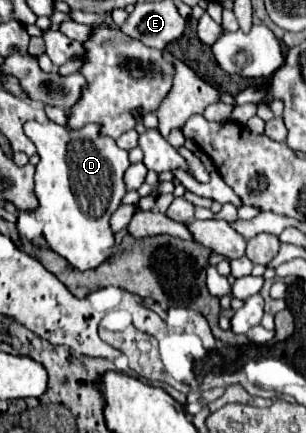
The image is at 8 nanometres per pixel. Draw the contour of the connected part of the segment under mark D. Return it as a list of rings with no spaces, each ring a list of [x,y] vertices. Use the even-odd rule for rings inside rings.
[[[53,121],[27,122],[23,130],[41,157],[35,171],[35,195],[39,199],[35,217],[43,225],[43,237],[75,269],[87,271],[99,267],[111,257],[115,247],[109,217],[125,195],[123,173],[129,167],[127,151],[119,149],[115,139],[101,137],[97,125],[87,125],[75,131],[75,135]]]

